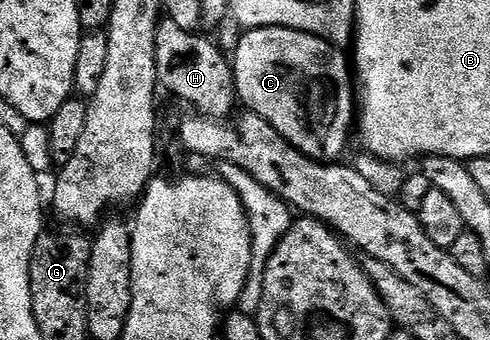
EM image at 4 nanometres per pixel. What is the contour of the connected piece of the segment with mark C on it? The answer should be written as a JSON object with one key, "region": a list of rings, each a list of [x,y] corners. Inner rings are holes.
{"region":[[[286,27],[247,30],[231,58],[237,98],[245,110],[266,119],[302,155],[339,162],[348,145],[348,132],[354,129],[354,77],[344,56],[321,37],[302,31]]]}

